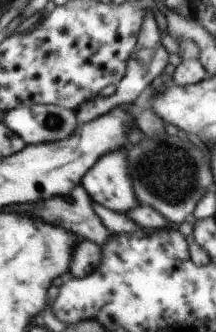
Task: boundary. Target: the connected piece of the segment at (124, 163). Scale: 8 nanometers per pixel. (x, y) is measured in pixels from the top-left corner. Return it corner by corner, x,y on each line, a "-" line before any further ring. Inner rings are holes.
130,148
106,154
84,178
90,196
116,212
130,213
140,206
140,198
130,176

